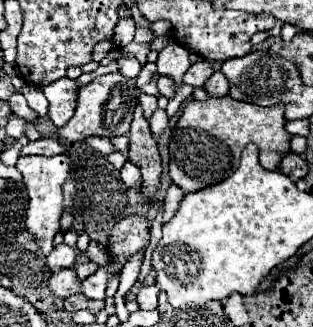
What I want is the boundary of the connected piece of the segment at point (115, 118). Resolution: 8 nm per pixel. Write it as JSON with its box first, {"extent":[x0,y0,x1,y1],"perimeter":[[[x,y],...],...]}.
{"extent":[56,72,140,142],"perimeter":[[[120,72],[94,78],[90,84],[80,88],[76,112],[74,112],[72,120],[68,120],[68,124],[64,124],[64,128],[56,130],[58,138],[68,140],[68,142],[78,142],[78,140],[84,140],[84,136],[106,136],[106,138],[126,136],[130,130],[134,108],[138,104],[136,94],[140,94],[140,90],[136,88],[134,80],[122,76]]]}

